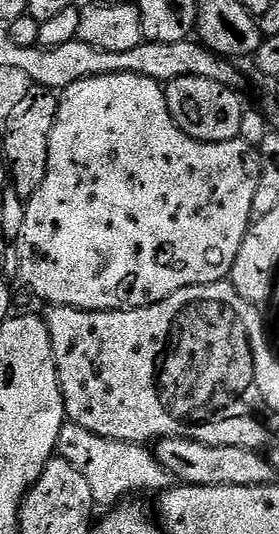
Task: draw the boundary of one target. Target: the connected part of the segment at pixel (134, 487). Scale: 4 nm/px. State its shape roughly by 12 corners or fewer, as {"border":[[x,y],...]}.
{"border":[[69,422],[57,453],[88,479],[95,505],[174,482],[149,447]]}

